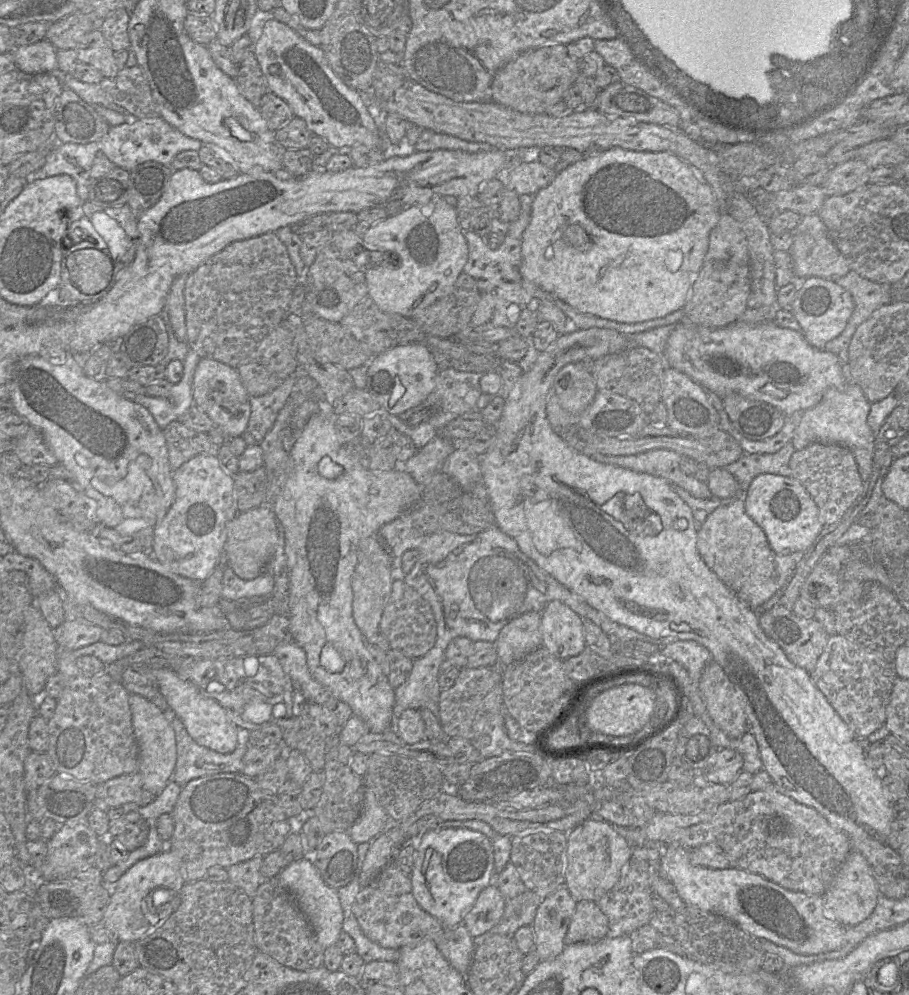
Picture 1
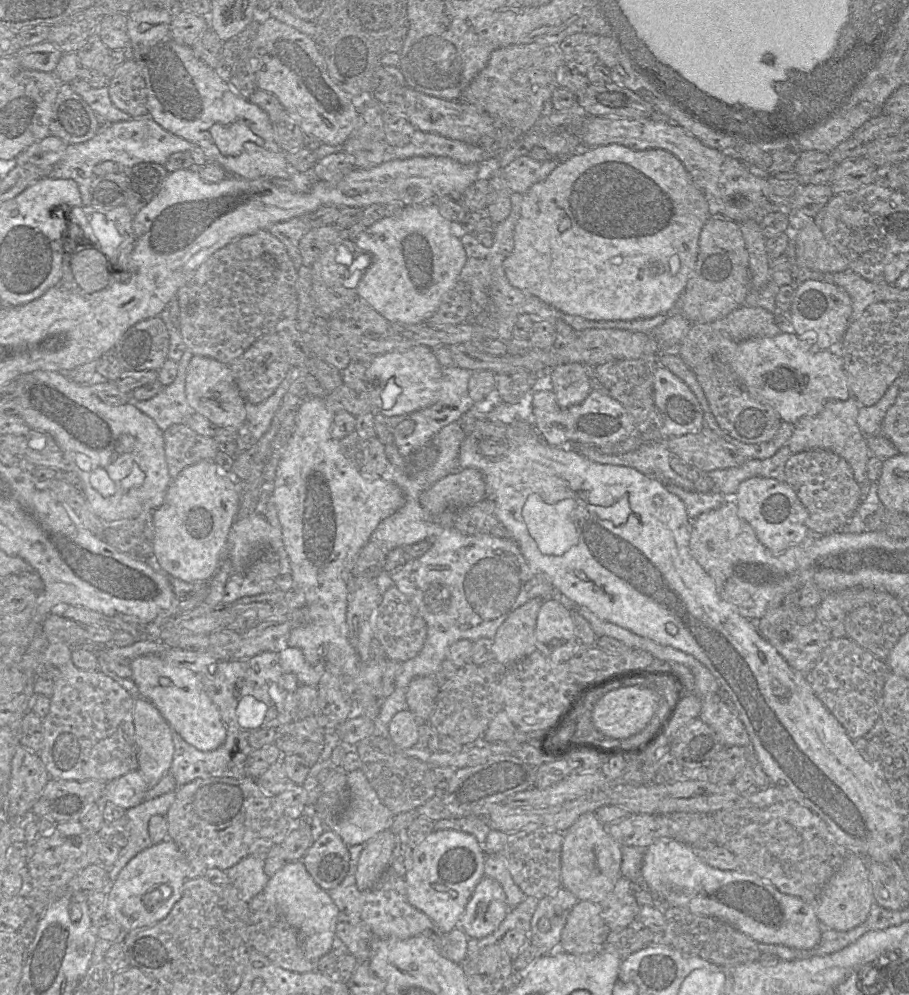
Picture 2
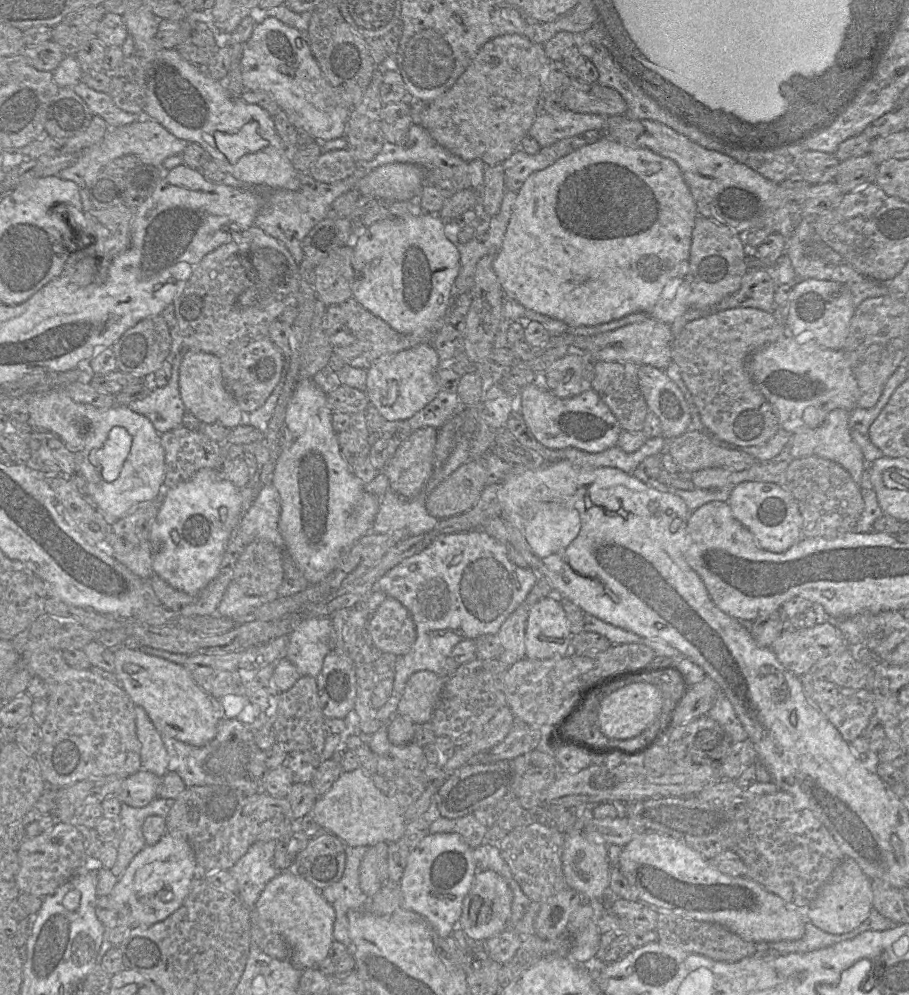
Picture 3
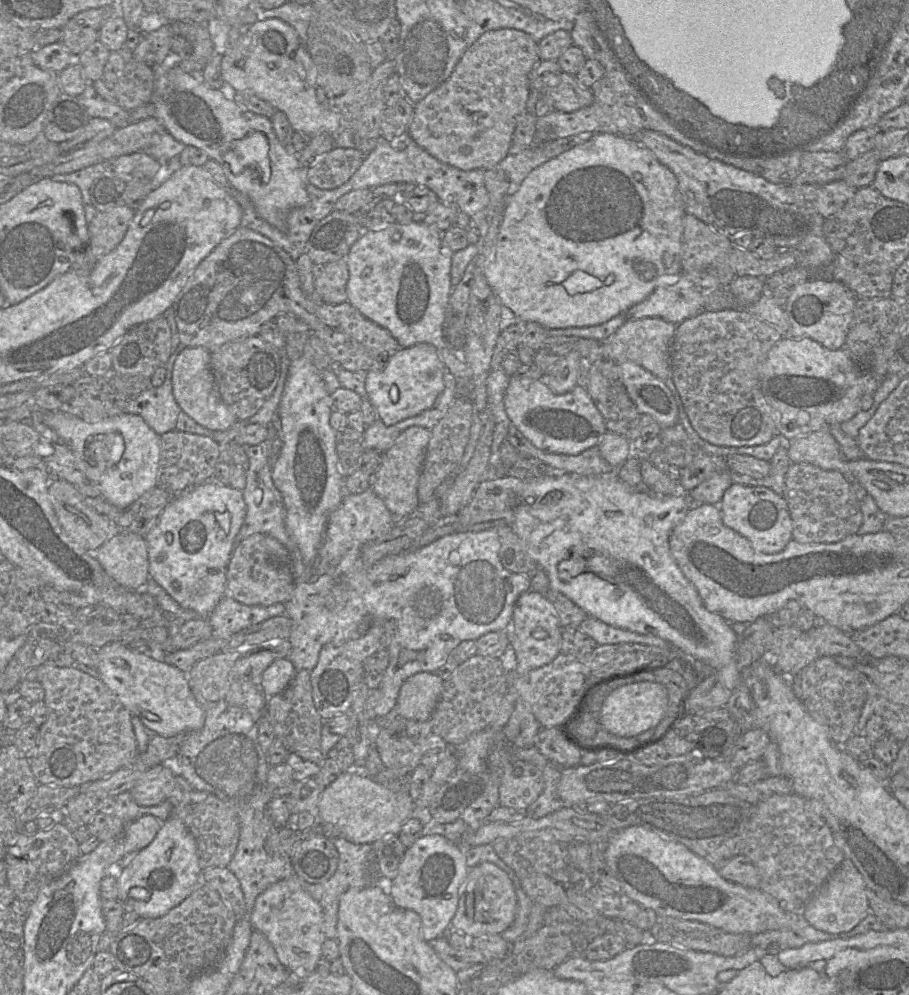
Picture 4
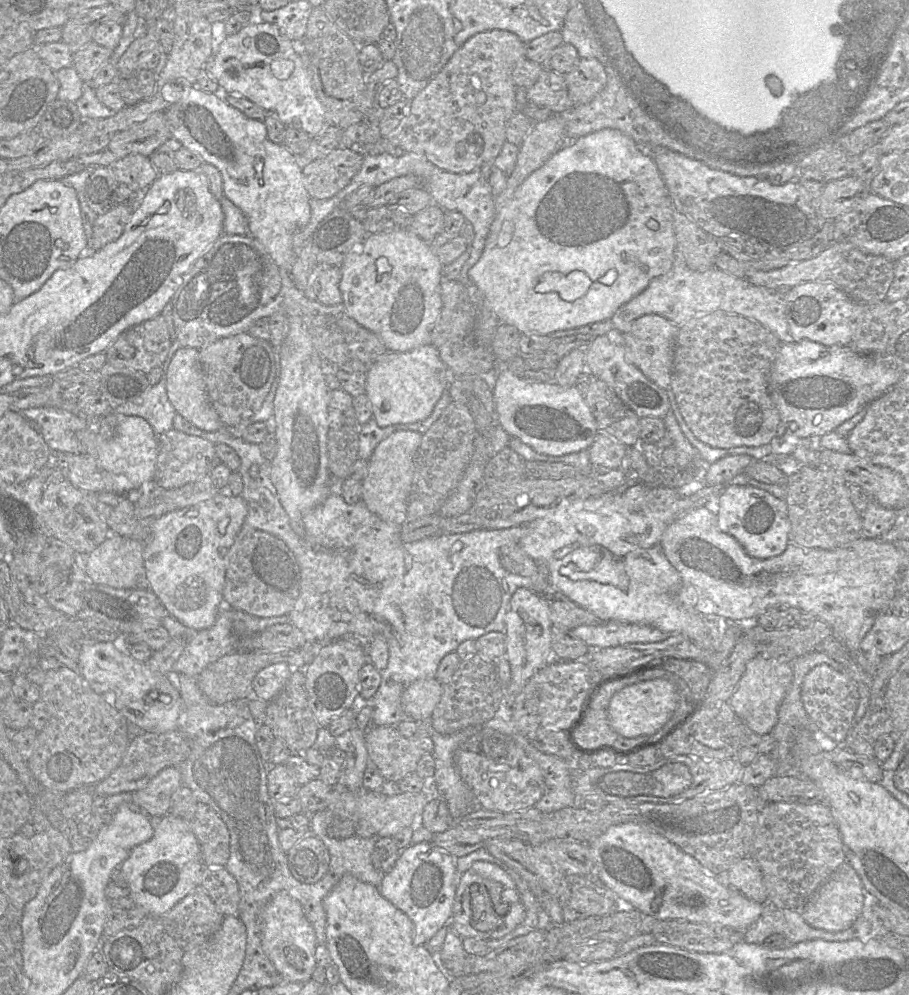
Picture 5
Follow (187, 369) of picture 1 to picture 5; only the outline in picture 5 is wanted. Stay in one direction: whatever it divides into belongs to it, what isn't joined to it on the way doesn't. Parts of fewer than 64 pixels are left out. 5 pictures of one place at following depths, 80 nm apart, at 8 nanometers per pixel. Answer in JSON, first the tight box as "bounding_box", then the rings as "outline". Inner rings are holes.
{"bounding_box":[112,339,181,435],"outline":[[[177,339],[172,341],[165,362],[161,366],[162,376],[159,383],[149,386],[141,396],[131,402],[113,408],[112,413],[141,417],[151,425],[156,435],[171,430],[177,412],[167,396],[166,373],[176,351],[180,348],[181,345]]]}

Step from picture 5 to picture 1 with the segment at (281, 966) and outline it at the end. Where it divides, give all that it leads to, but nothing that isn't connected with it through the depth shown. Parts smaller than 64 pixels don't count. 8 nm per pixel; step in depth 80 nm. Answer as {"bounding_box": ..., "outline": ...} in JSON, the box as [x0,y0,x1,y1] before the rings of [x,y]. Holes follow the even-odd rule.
{"bounding_box":[277,857,343,949],"outline":[[[305,857],[284,867],[277,878],[309,921],[318,943],[324,949],[334,945],[342,932],[343,924],[343,910],[337,889],[327,886],[312,861]]]}

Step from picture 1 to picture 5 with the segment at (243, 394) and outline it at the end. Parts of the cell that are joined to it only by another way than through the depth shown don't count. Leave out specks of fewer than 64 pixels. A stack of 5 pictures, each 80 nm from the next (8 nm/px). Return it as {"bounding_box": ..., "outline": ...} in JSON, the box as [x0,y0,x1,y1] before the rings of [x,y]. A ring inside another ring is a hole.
{"bounding_box":[166,347,225,432],"outline":[[[181,347],[176,351],[166,373],[166,390],[176,412],[199,429],[215,432],[225,427],[209,402],[199,349]]]}

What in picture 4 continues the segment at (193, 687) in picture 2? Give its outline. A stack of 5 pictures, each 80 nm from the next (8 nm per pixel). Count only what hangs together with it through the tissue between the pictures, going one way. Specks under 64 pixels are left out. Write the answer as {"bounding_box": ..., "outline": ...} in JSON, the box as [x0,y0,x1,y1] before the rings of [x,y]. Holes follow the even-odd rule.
{"bounding_box":[96,641,206,738],"outline":[[[114,641],[98,649],[96,668],[99,678],[117,695],[132,716],[140,718],[151,734],[165,738],[180,737],[203,728],[206,712],[191,690],[188,674],[177,667]]]}

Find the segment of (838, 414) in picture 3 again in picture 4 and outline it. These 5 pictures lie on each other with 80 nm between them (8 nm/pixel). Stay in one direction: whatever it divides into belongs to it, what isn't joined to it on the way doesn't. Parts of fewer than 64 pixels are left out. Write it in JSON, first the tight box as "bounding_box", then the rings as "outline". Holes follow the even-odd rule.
{"bounding_box":[789,427,855,481],"outline":[[[830,427],[791,439],[789,458],[792,464],[808,463],[824,470],[839,471],[849,481],[855,479],[850,470],[850,461],[840,450]]]}

